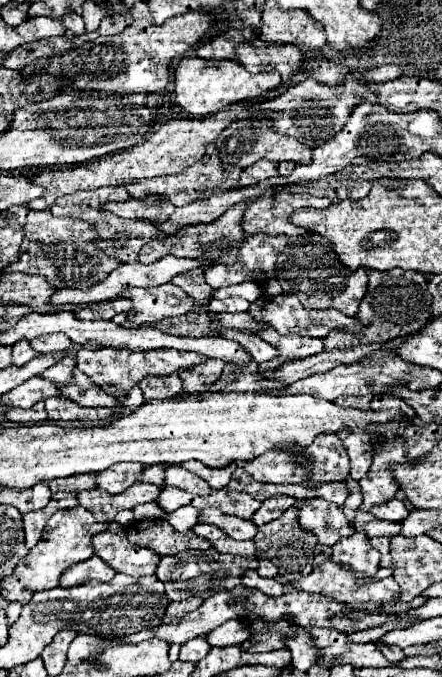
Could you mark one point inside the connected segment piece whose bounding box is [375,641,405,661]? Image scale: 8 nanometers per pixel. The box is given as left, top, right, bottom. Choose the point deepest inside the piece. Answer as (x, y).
(392, 653)

